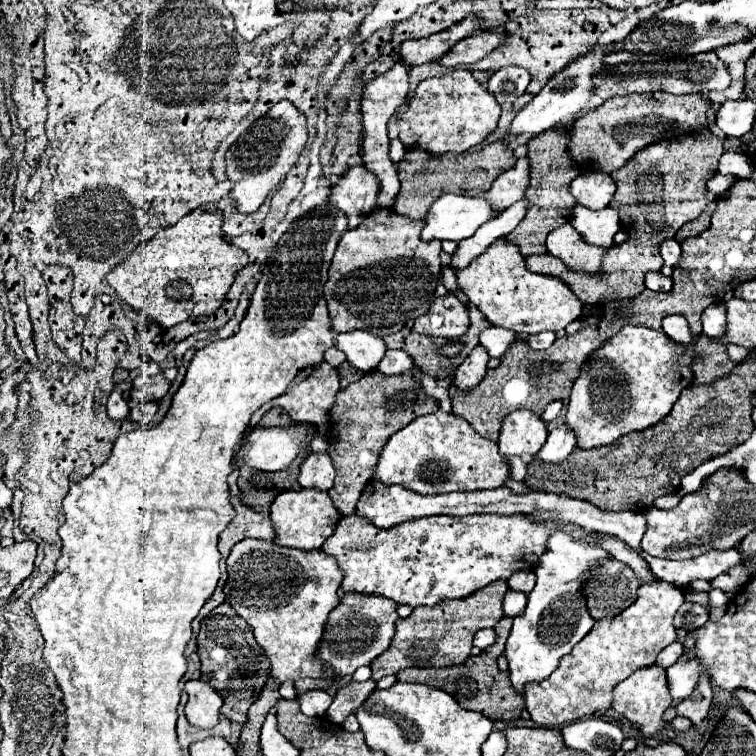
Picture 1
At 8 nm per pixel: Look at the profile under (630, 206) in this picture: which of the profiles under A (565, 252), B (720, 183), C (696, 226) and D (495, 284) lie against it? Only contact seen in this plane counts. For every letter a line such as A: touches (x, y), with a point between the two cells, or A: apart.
A: touches (576, 269)
B: touches (709, 189)
C: touches (695, 217)
D: touches (553, 277)

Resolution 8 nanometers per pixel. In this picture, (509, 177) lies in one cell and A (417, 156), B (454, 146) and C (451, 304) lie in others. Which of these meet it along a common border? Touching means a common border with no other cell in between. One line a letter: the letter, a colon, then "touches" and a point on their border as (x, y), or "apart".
A: touches (497, 177)
B: apart
C: apart

